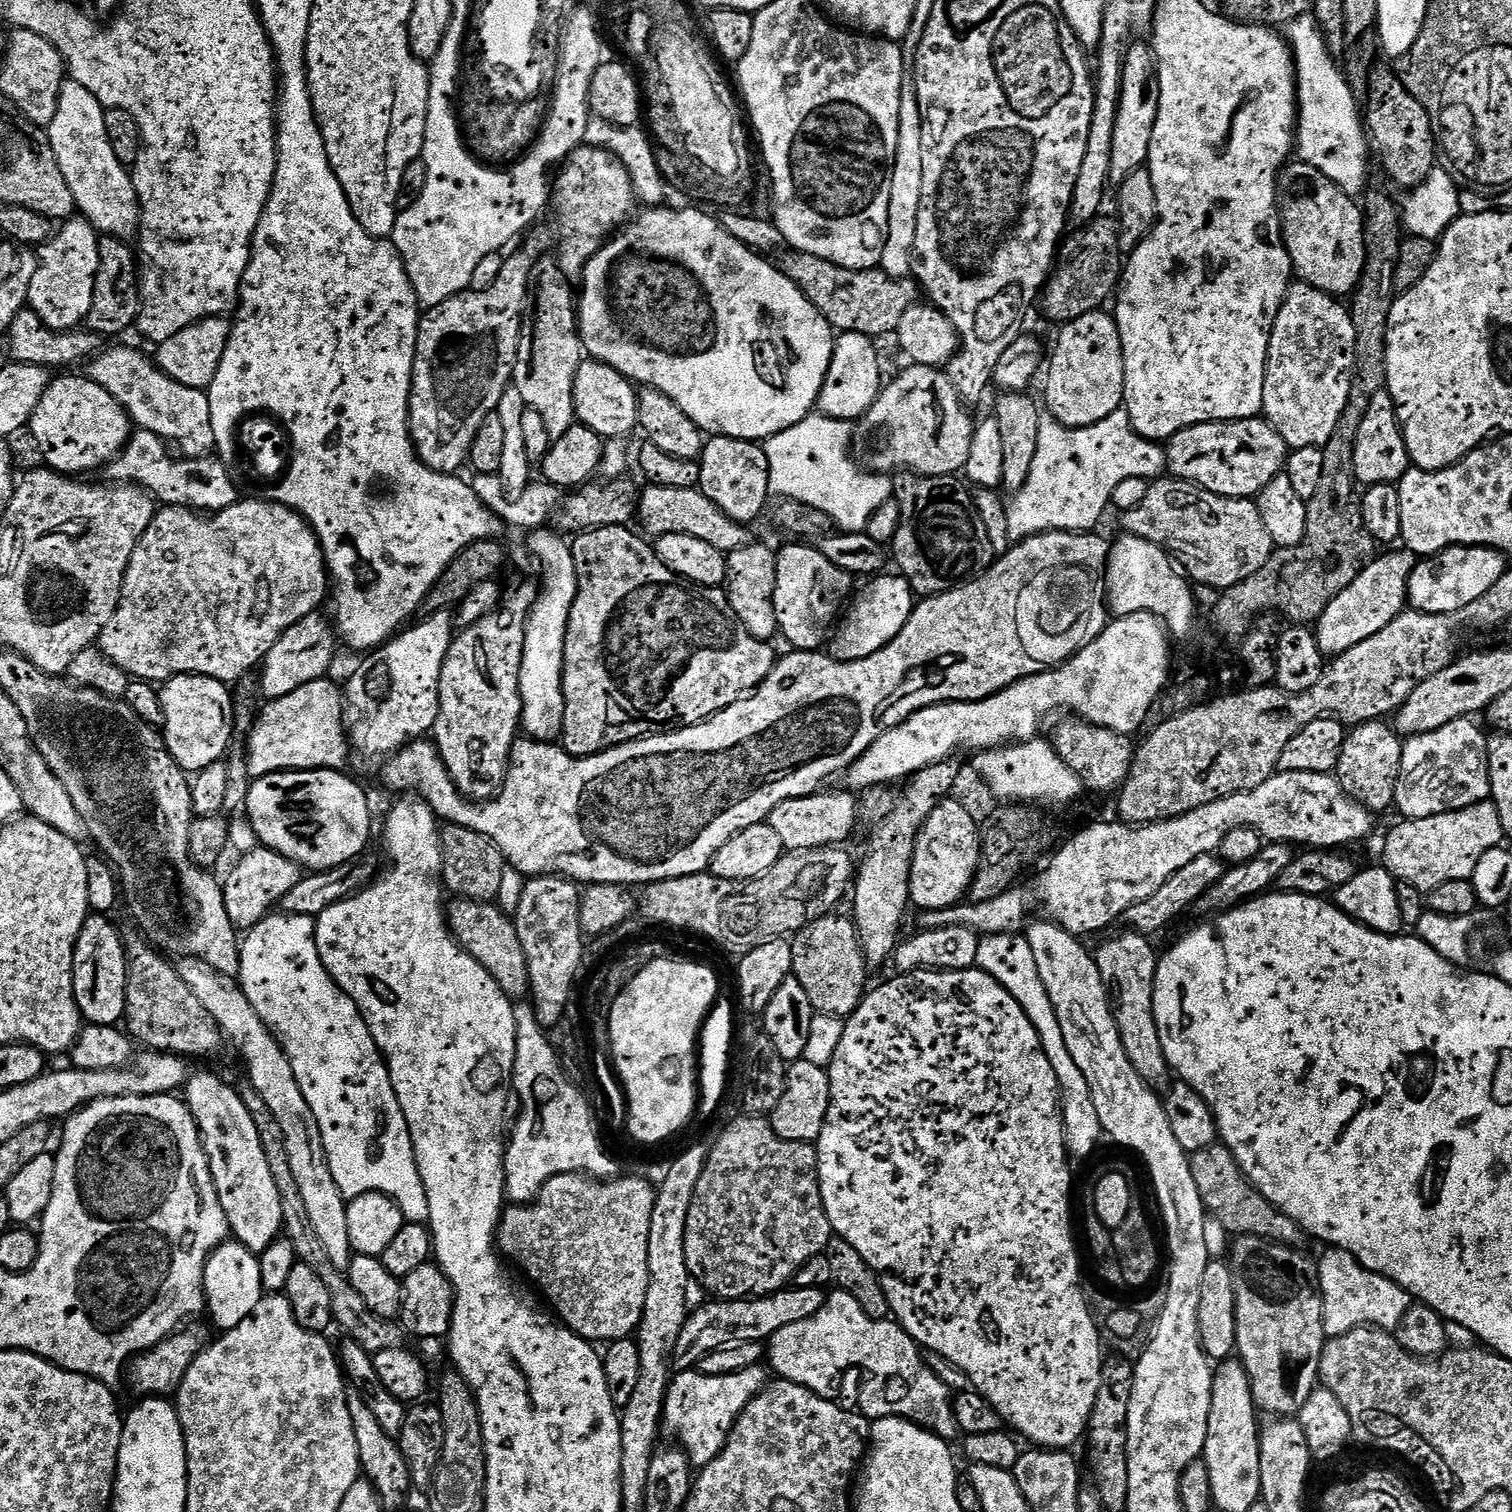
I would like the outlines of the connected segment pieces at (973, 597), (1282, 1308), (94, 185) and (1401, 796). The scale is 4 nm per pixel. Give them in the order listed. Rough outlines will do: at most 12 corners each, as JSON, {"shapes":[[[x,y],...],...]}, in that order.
{"shapes":[[[1095,531],[1013,543],[861,660],[781,655],[689,728],[525,739],[491,800],[384,784],[524,876],[647,886],[1110,623]],[[1230,1244],[1238,1359],[1257,1409],[1300,1413],[1326,1343],[1318,1268]],[[68,78],[47,125],[76,207],[104,236],[135,237],[140,199],[106,109]],[[1465,718],[1405,743],[1394,801],[1417,820],[1491,797]]]}

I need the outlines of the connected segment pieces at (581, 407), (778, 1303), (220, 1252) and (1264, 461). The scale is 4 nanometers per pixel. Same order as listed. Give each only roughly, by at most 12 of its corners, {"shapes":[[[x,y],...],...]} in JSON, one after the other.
{"shapes":[[[585,359],[574,386],[576,420],[601,438],[637,431],[633,381]],[[824,1288],[716,1300],[689,1315],[684,1370],[729,1344],[767,1341],[822,1310]],[[235,1238],[204,1267],[207,1315],[238,1326],[265,1295],[257,1253]],[[1264,418],[1175,432],[1167,471],[1256,498],[1288,443]]]}

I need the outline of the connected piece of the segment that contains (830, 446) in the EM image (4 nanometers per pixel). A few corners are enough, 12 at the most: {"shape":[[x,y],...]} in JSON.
{"shape":[[849,421],[763,441],[771,495],[865,531],[893,477],[858,467]]}

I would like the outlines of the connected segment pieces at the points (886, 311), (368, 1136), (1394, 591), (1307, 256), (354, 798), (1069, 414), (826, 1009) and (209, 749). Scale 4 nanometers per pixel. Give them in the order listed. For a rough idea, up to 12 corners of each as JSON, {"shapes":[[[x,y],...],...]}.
{"shapes":[[[784,250],[778,267],[833,329],[895,333],[915,279]],[[269,914],[239,987],[278,1037],[341,1192],[399,1197],[412,1132],[372,1031]],[[1377,555],[1326,606],[1325,657],[1374,638],[1408,604],[1418,560]],[[1317,168],[1278,181],[1295,275],[1337,298],[1366,262],[1366,216]],[[340,770],[253,779],[261,845],[304,870],[341,868],[372,834]],[[1107,311],[1067,325],[1051,419],[1093,426],[1123,409],[1126,340]],[[855,919],[795,933],[792,975],[813,1009],[847,1018],[870,965]],[[173,676],[159,689],[164,744],[185,773],[225,759],[229,685]]]}

